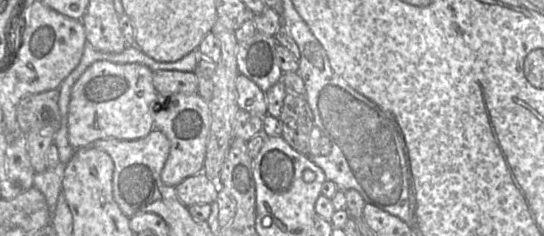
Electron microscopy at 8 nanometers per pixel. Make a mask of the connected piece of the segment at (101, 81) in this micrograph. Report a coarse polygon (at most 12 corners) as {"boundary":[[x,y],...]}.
{"boundary":[[94,62],[72,88],[70,146],[155,128],[147,66]]}

